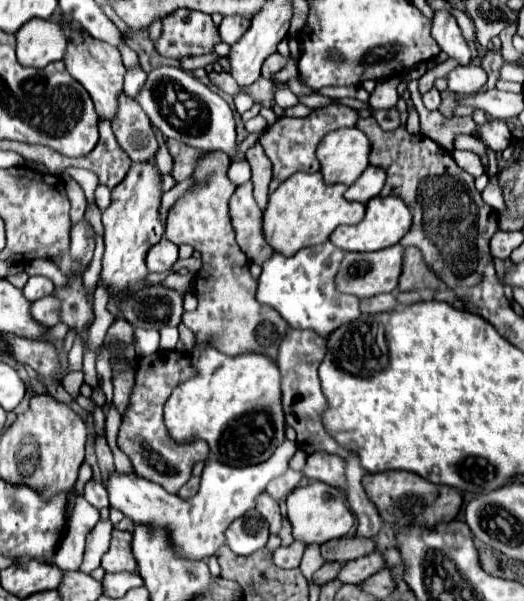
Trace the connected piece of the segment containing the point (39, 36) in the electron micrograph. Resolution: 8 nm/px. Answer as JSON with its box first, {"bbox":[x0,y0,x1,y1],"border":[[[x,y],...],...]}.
{"bbox":[16,20,66,68],"border":[[[28,20],[16,32],[16,56],[22,66],[44,68],[50,62],[62,60],[66,52],[66,36],[54,20]]]}

